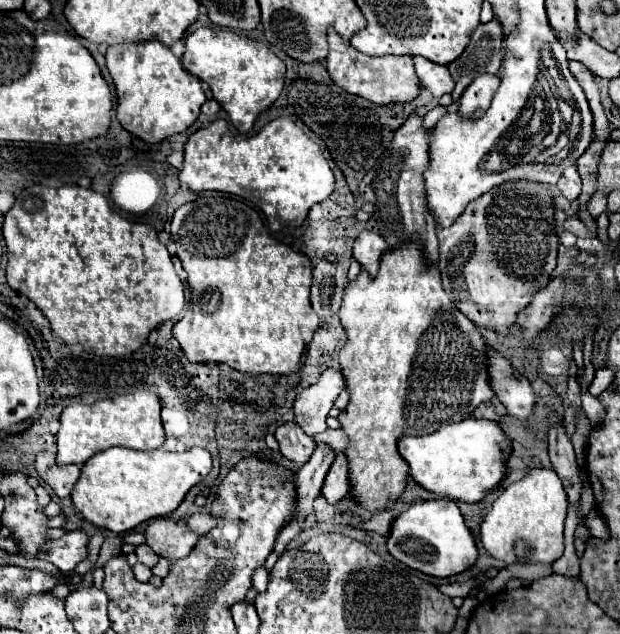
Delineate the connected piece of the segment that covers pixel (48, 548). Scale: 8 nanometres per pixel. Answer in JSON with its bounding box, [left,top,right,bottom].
[39,531,87,573]

